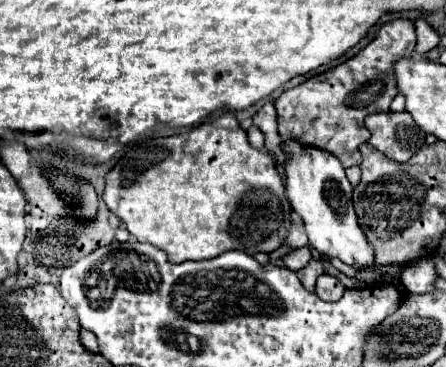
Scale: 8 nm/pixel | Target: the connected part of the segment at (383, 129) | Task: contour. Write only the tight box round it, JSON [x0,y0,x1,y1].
[366,112,426,162]

